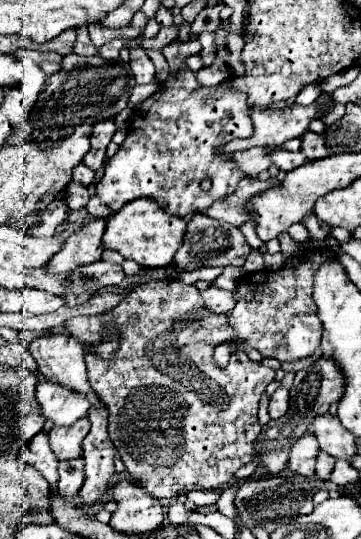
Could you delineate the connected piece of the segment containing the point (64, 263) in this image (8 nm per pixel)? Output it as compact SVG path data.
M94 219L86 223L80 231L72 233L64 243L64 249L56 253L48 263L48 271L64 273L64 271L74 271L80 265L100 261L104 251L104 245L102 245L104 229L106 229L106 221Z

